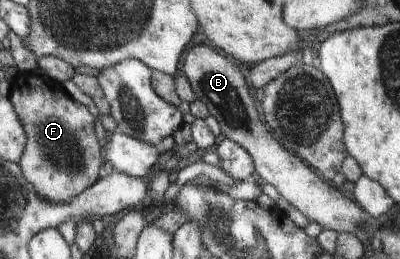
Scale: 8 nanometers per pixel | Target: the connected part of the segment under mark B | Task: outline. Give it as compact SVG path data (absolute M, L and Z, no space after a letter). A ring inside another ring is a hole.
M205 44L192 45L184 56L183 74L188 78L196 98L206 105L208 114L220 124L221 135L240 145L250 155L255 168L255 178L272 185L280 196L304 214L309 222L316 223L323 229L338 234L356 234L359 228L364 229L365 213L362 207L358 207L352 199L346 199L338 188L334 189L324 183L294 153L280 146L267 123L260 121L248 87L242 79L242 71L238 66L234 67L234 63L230 63L222 52L218 53Z

